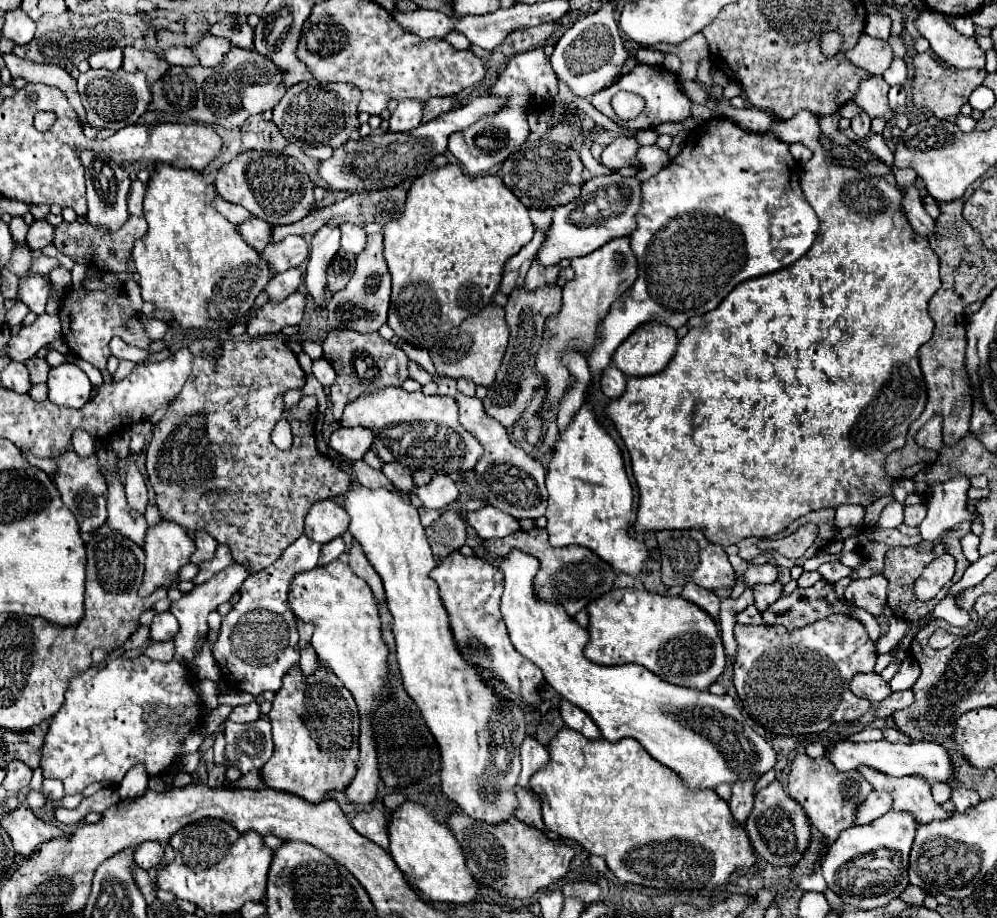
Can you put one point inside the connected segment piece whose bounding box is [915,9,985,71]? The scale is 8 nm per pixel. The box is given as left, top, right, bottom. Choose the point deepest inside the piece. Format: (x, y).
(962, 52)

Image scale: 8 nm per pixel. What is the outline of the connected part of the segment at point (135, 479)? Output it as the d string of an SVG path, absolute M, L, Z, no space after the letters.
M129 465L125 469L125 495L127 495L127 503L133 511L145 513L145 509L147 509L147 485L145 485L145 479L135 465Z

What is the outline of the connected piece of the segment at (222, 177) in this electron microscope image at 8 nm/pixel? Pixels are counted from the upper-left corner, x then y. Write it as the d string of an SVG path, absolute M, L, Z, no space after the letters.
M241 153L217 171L215 189L225 201L245 207L253 217L259 217L271 225L295 223L309 215L313 207L313 183L309 181L303 165L295 157L279 153Z

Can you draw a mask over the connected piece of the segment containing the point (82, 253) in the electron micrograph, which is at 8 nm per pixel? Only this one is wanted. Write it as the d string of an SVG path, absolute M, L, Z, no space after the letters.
M129 217L129 221L115 233L105 233L105 229L89 225L89 223L61 223L55 227L55 241L53 245L67 257L71 257L79 265L97 267L101 271L115 271L115 273L127 273L127 265L131 259L133 243L141 239L147 231L147 221L143 217Z

